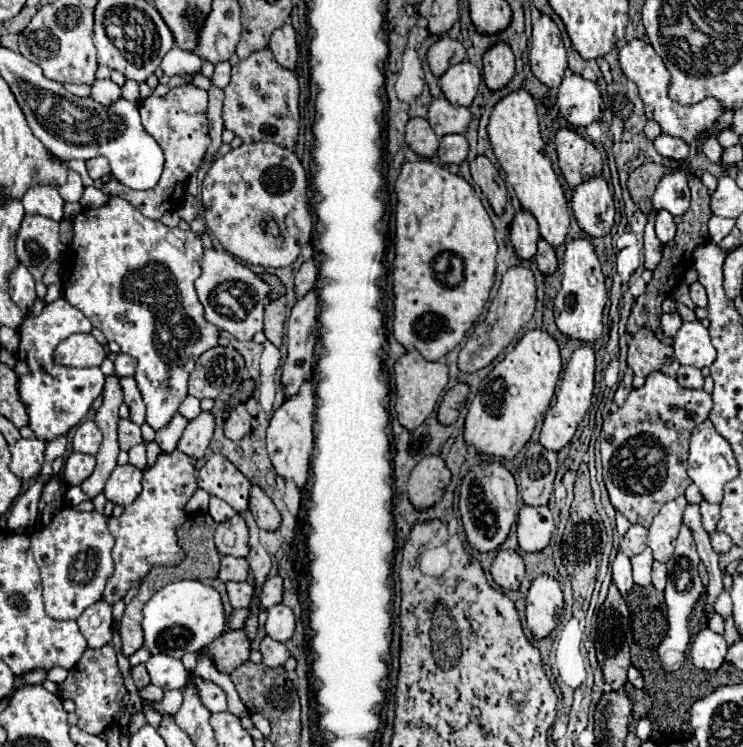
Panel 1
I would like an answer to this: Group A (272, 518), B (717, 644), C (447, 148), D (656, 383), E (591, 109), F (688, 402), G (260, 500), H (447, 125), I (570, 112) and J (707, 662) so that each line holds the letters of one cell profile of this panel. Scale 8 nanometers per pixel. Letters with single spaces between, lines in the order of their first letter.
A G
B J
C
D F
E I
H

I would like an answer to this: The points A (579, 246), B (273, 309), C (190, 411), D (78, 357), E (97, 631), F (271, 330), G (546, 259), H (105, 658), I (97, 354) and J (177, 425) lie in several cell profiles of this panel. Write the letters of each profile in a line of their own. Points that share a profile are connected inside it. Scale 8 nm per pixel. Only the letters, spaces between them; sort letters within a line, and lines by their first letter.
A
B F
C
D I
E
G
H
J

